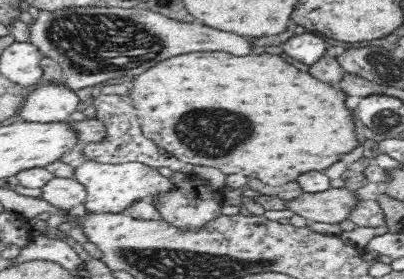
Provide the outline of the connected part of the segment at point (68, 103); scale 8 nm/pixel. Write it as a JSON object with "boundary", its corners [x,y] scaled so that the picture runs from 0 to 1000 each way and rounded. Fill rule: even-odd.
{"boundary":[[[111,305],[72,341],[45,405],[57,434],[82,441],[153,441],[186,398],[198,355],[171,308]]]}

